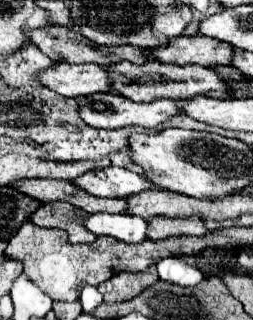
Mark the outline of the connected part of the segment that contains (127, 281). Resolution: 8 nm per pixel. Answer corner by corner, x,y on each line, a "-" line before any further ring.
148,268
146,272
136,272
136,274
120,272
114,278
102,282
98,290
104,296
104,302
126,302
142,294
156,280
158,280
158,274
154,272
154,268

